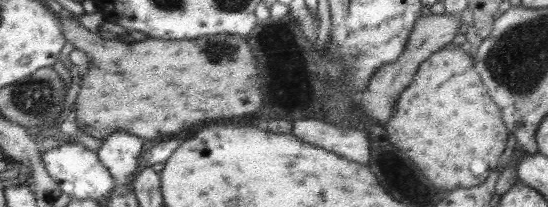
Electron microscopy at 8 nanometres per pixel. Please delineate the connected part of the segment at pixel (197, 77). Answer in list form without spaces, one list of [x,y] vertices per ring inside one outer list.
[[[76,17],[61,19],[64,35],[76,48],[84,50],[96,59],[96,69],[92,69],[84,77],[84,89],[80,103],[80,121],[92,125],[92,136],[102,142],[108,140],[112,129],[130,129],[132,133],[140,133],[146,139],[164,140],[164,135],[180,133],[200,121],[222,119],[222,117],[240,117],[246,113],[254,113],[260,109],[262,103],[262,90],[258,81],[258,69],[254,63],[254,53],[250,51],[246,37],[236,34],[216,35],[216,37],[202,37],[196,41],[140,41],[134,45],[122,40],[103,39],[100,33],[86,29],[80,19]]]

